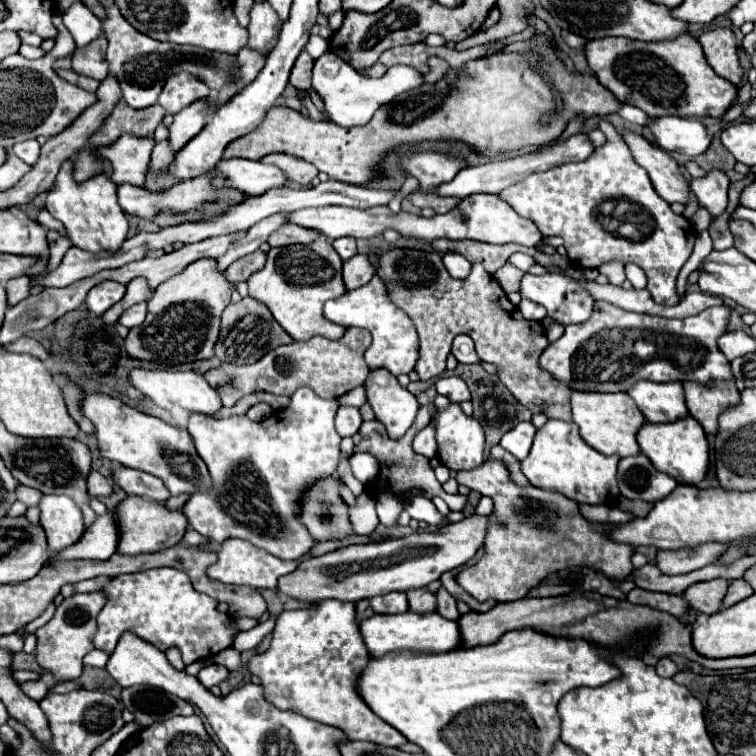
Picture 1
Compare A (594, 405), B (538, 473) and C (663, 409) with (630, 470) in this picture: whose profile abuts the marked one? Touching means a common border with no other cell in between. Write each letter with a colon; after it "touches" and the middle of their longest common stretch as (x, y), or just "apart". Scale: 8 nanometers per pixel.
A: touches (630, 455)
B: touches (617, 478)
C: apart

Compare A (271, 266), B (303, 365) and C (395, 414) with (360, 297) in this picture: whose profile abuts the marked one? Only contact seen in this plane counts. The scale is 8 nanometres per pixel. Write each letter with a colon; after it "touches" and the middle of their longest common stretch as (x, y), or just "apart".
A: touches (329, 319)
B: touches (369, 344)
C: touches (385, 369)

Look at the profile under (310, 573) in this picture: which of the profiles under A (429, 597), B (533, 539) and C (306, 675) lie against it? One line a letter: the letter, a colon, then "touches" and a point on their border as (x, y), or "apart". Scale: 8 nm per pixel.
A: touches (416, 588)
B: touches (486, 531)
C: touches (336, 600)

